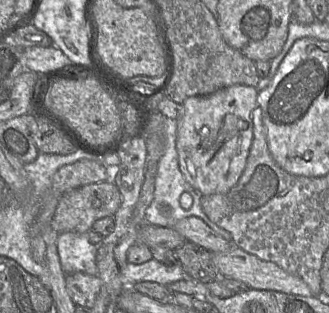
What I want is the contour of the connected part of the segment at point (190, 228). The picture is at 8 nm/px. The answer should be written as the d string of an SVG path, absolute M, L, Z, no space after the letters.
M197 217L181 219L174 225L173 229L186 241L194 243L211 253L226 252L238 248L233 244L233 241L225 240Z

